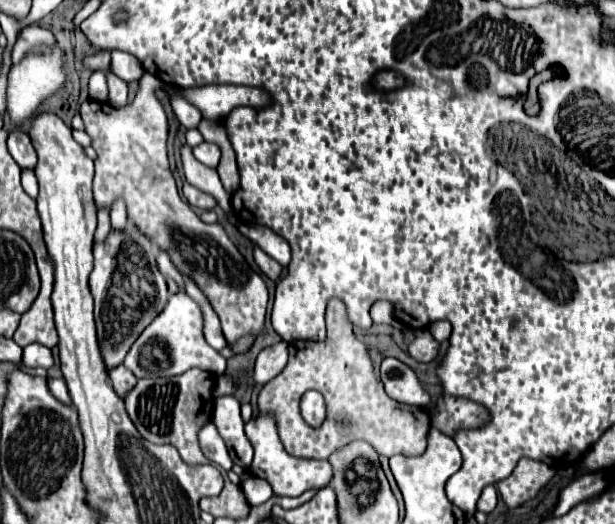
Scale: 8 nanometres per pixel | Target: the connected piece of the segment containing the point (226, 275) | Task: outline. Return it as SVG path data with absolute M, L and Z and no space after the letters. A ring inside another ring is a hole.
M145 72L139 80L135 100L121 110L95 100L81 102L79 114L91 138L91 146L97 152L93 178L95 206L97 210L111 210L117 198L125 200L127 218L141 234L151 238L161 250L167 250L175 268L183 276L189 276L207 296L221 320L227 342L235 342L249 332L259 334L265 322L267 286L261 276L249 268L221 224L201 222L191 206L181 200L167 158L169 124L161 102L155 98L155 88L159 88L159 80Z

